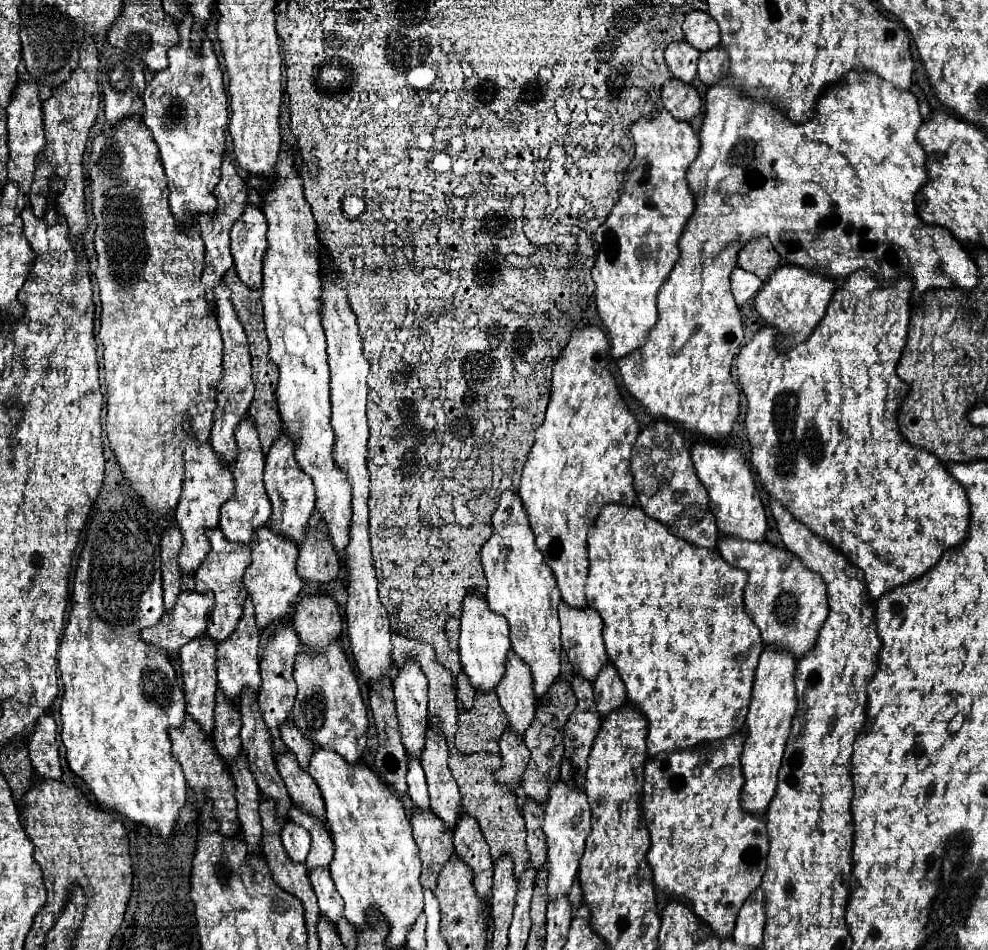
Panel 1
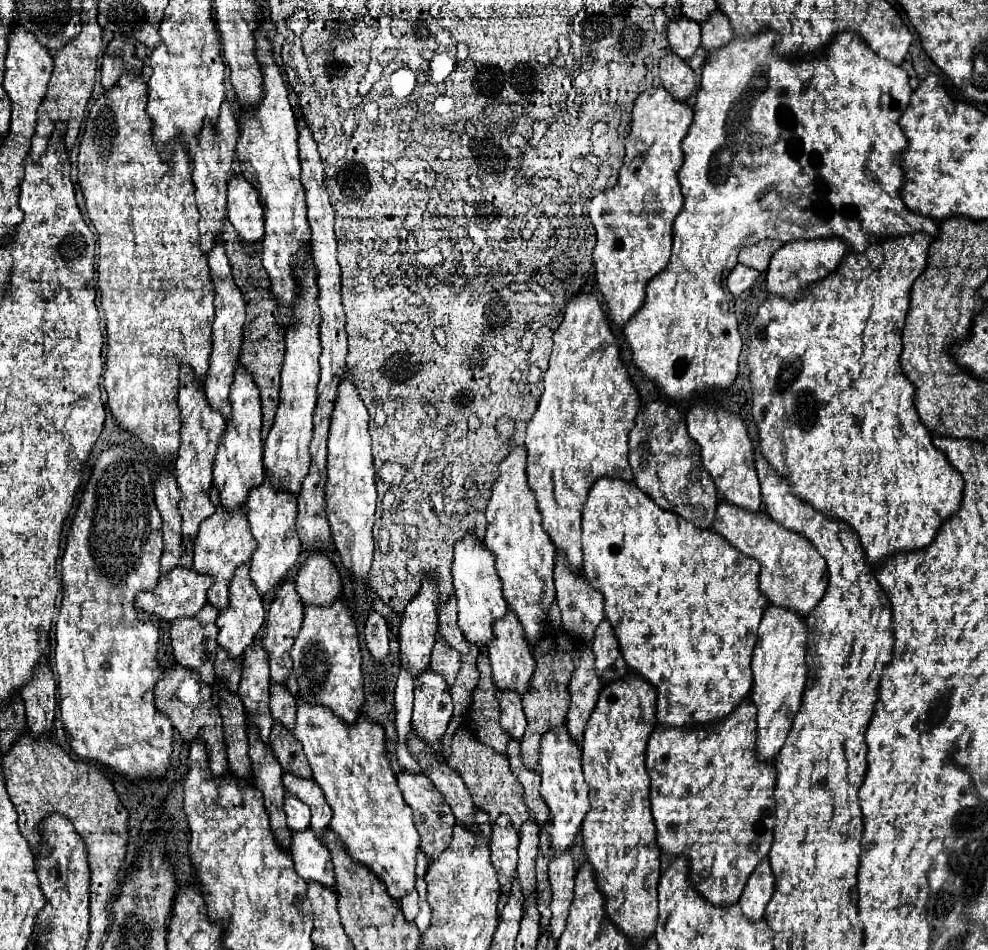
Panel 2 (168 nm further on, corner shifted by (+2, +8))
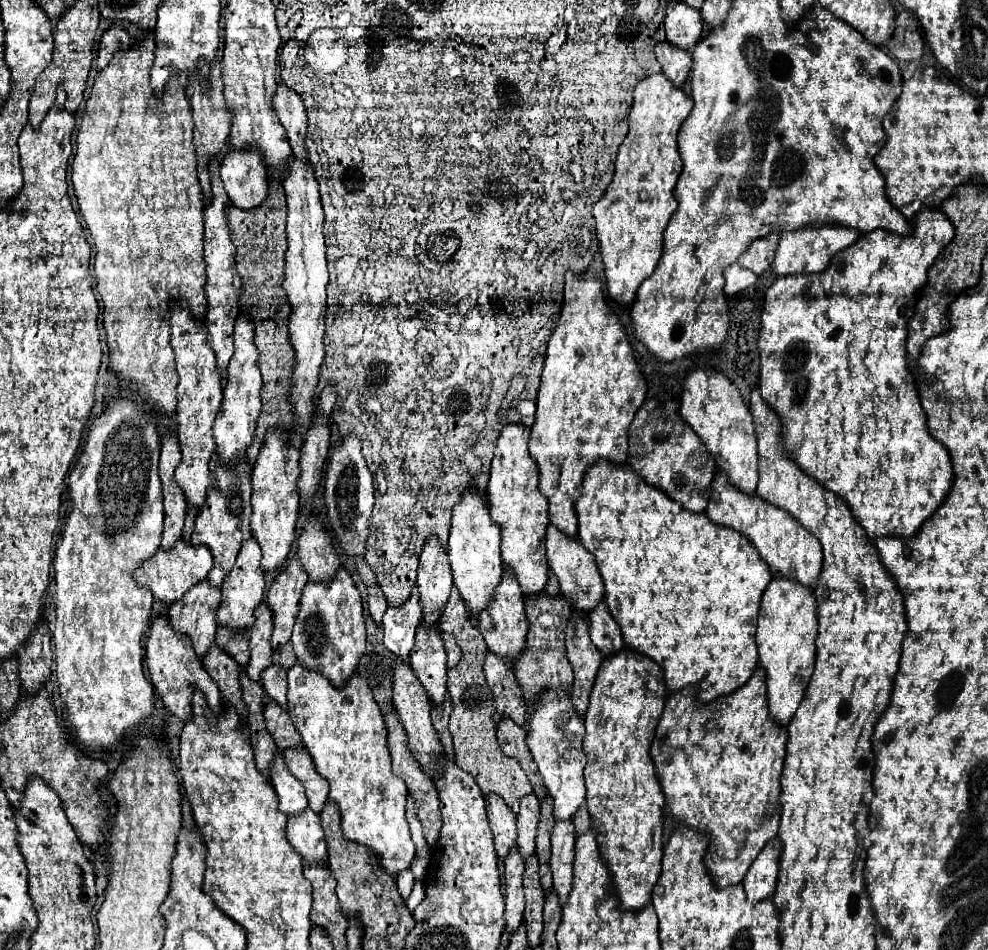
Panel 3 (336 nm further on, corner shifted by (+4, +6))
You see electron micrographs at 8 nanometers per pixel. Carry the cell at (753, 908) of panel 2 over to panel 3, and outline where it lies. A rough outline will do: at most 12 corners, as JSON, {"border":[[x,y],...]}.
{"border":[[781,840],[759,852],[743,880],[747,900],[763,902],[775,892]]}

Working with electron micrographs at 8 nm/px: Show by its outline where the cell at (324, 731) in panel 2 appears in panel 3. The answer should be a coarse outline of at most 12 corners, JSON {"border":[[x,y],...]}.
{"border":[[295,664],[289,716],[347,840],[397,876],[407,788],[367,682]]}

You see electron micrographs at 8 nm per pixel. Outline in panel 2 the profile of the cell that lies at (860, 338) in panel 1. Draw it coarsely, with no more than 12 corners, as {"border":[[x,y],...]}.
{"border":[[931,236],[875,238],[749,326],[753,418],[869,564],[963,476],[899,366]]}

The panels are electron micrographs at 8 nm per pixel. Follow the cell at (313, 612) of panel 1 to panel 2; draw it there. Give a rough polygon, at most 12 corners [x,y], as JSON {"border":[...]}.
{"border":[[313,552],[297,574],[305,604],[329,606],[341,578],[325,552]]}

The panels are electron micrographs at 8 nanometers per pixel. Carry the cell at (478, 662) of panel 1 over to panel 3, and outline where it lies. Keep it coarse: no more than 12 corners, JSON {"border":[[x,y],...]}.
{"border":[[475,488],[453,508],[447,556],[469,616],[503,576],[499,526]]}

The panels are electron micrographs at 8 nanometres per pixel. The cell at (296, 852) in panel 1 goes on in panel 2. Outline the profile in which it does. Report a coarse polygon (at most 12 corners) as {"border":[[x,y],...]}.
{"border":[[285,792],[283,810],[291,832],[309,826],[309,806]]}

